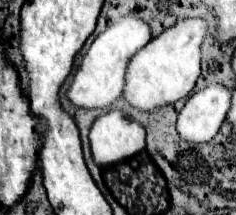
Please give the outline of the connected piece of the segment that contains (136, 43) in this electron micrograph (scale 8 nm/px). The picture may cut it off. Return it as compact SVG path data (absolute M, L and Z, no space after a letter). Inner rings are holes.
M124 16L120 18L116 24L112 24L110 28L106 28L88 48L88 52L82 58L82 64L66 92L66 98L76 106L76 108L84 108L84 110L92 110L92 108L108 108L112 106L120 96L122 96L122 88L124 88L124 74L126 74L126 66L130 56L134 56L134 52L138 52L146 42L150 42L150 28L144 20L134 18L134 16Z

